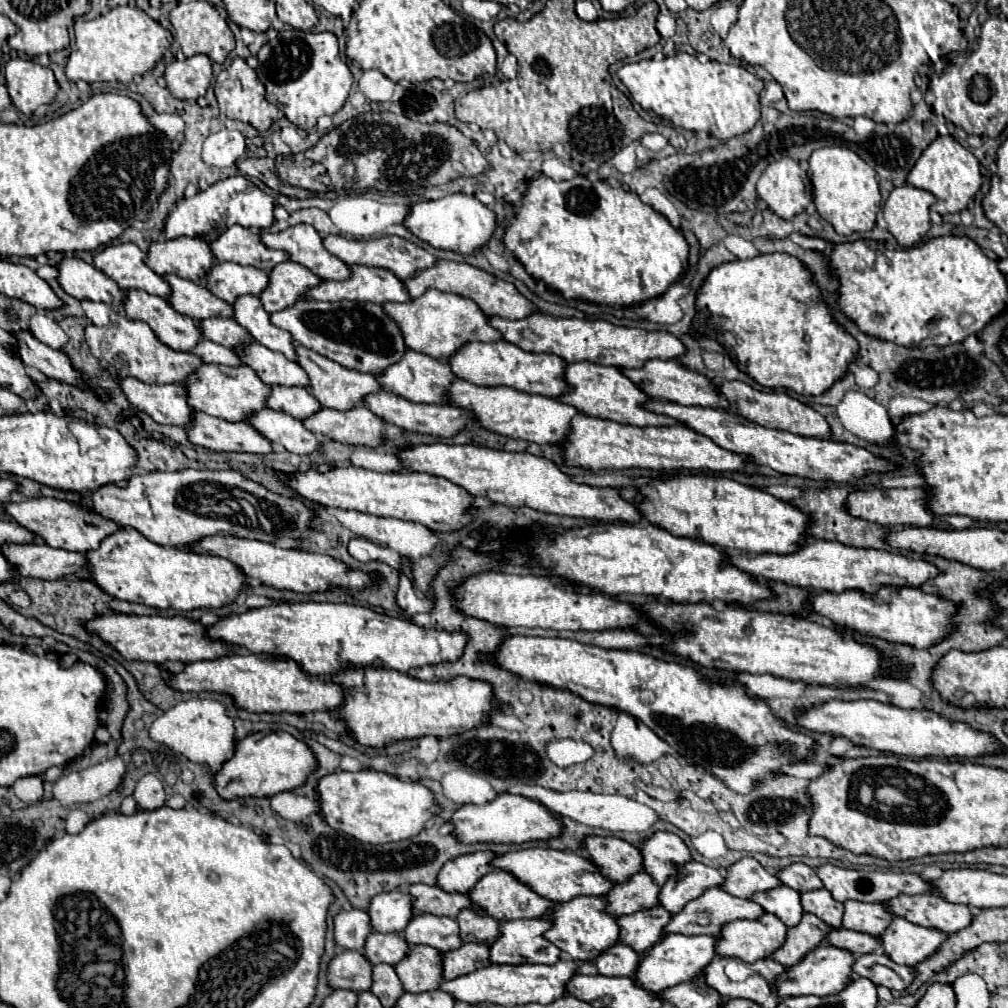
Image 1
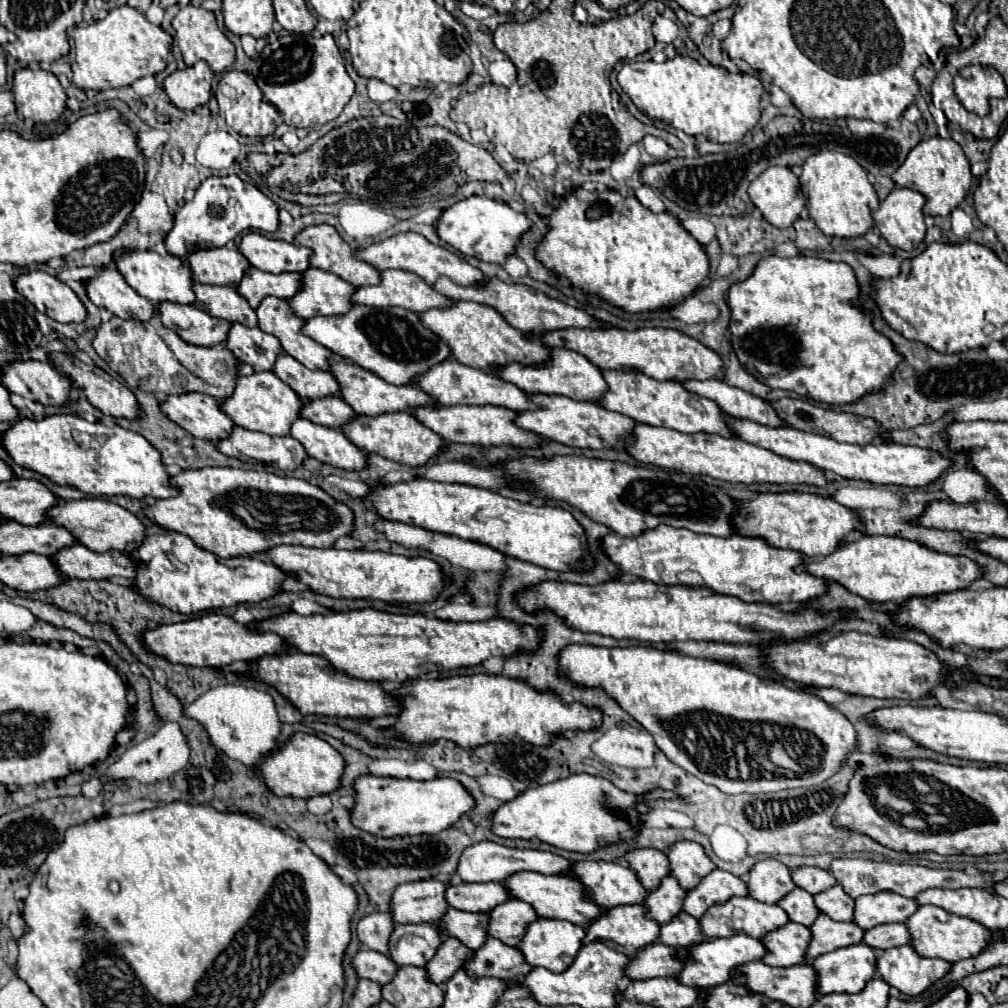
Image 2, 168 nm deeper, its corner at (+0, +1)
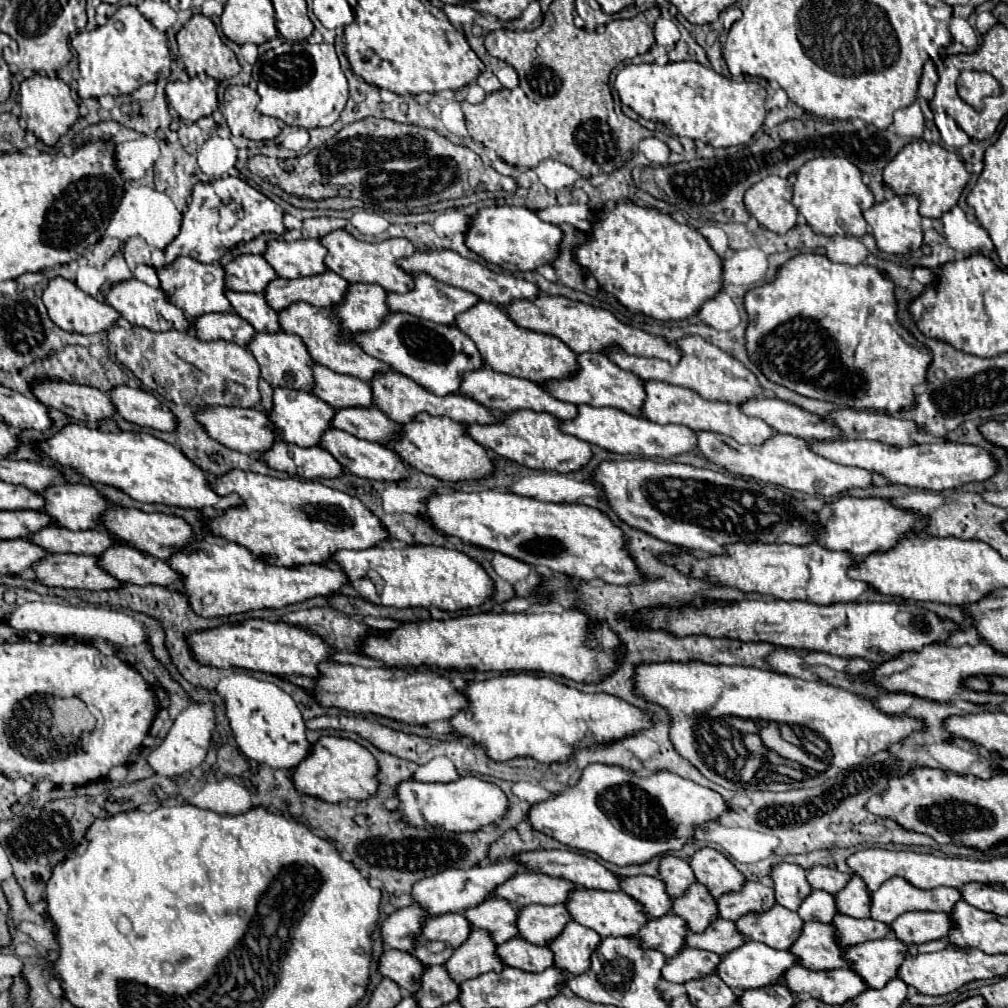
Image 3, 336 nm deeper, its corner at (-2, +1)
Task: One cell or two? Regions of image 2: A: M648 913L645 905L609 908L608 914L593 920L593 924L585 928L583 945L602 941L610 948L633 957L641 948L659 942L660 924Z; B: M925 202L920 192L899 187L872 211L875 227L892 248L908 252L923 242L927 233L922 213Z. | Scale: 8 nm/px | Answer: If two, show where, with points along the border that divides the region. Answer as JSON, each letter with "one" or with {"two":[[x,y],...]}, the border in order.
{"A":"one","B":"one"}

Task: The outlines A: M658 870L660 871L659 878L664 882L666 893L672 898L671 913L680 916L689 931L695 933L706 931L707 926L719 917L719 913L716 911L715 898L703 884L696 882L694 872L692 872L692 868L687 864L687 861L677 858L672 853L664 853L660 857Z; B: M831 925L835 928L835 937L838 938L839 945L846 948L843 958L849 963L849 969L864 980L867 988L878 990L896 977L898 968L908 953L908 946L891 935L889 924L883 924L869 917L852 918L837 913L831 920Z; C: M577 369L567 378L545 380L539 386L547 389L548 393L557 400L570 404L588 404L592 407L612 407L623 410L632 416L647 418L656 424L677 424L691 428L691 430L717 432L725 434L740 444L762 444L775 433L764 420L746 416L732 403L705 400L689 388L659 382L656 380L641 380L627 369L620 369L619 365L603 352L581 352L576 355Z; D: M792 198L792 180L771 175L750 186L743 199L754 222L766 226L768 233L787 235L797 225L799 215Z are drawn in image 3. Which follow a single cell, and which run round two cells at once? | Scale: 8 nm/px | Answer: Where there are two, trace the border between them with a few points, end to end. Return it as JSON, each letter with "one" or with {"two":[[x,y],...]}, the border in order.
{"A":{"two":[[695,882],[681,895],[672,898]]},"B":{"two":[[890,935],[849,945],[846,948]]},"C":{"two":[[645,381],[643,383],[644,398],[640,408],[641,416]]},"D":"one"}

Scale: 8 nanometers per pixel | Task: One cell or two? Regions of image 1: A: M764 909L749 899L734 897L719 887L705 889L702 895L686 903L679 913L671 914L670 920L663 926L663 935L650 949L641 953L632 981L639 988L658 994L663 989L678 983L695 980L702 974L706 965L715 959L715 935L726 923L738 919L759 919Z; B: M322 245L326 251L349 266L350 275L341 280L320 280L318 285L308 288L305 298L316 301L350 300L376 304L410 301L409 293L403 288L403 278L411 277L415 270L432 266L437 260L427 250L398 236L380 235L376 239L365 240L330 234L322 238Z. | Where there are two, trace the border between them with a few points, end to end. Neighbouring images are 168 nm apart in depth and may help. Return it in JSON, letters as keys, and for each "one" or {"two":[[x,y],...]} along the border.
{"A":{"two":[[663,934],[674,932],[683,935],[708,934],[714,936]]},"B":{"two":[[348,265],[363,264],[365,266],[385,268],[393,272],[401,280]]}}

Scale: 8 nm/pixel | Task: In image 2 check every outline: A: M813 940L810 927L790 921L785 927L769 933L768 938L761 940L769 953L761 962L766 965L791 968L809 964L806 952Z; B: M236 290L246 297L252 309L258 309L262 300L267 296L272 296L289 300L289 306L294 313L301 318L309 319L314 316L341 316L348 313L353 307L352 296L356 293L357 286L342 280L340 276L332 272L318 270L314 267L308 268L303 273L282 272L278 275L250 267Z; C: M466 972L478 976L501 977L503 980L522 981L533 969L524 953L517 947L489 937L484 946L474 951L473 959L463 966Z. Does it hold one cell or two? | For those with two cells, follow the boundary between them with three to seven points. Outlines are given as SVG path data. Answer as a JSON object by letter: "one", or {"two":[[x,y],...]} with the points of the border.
{"A":"one","B":{"two":[[302,273],[300,289],[288,299]]},"C":"one"}

